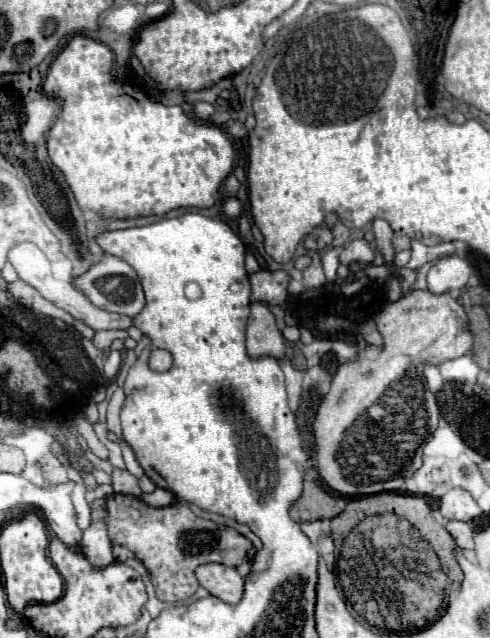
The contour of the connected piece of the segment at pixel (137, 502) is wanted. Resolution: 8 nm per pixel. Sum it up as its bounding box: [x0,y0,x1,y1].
[107,495,251,603]

